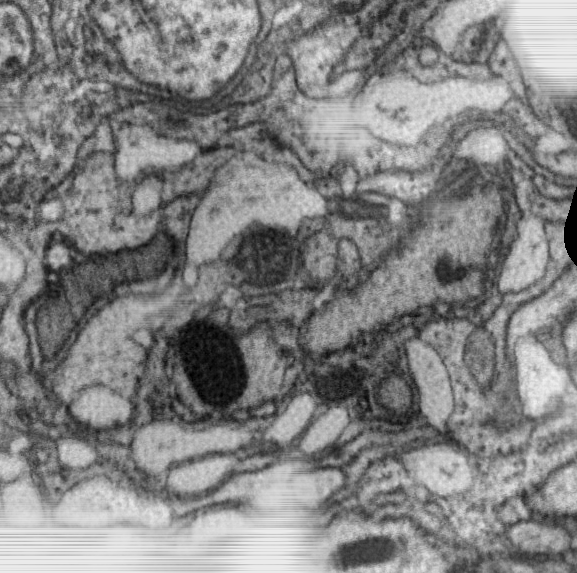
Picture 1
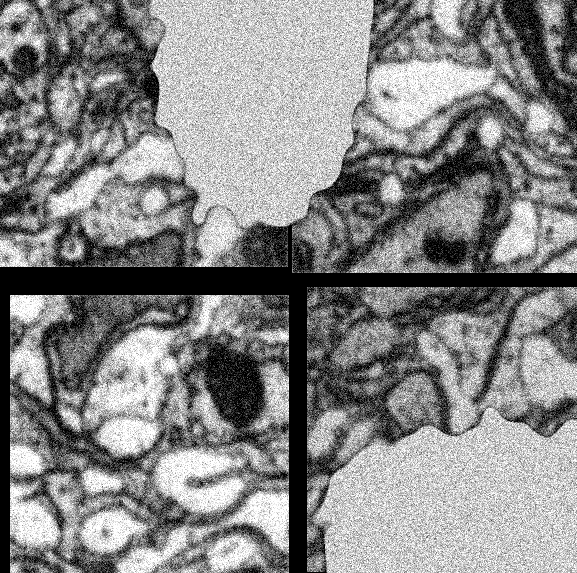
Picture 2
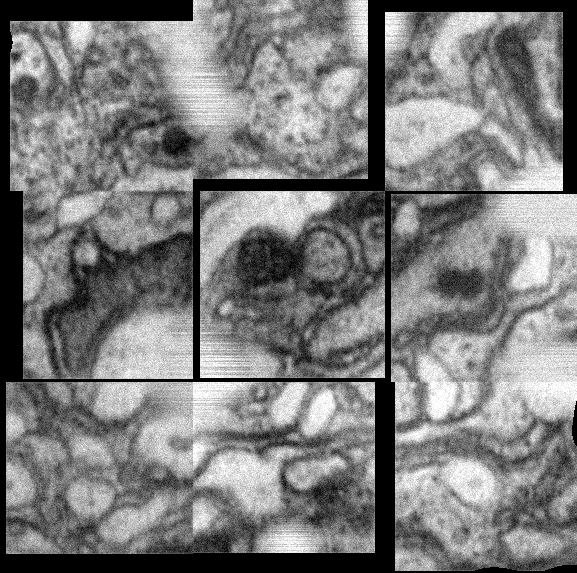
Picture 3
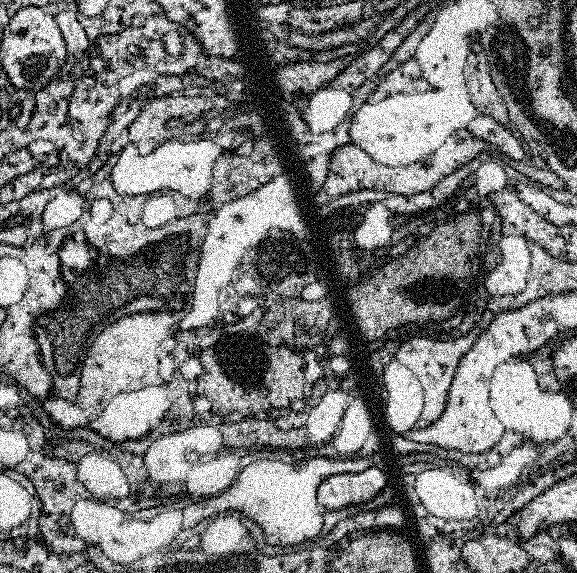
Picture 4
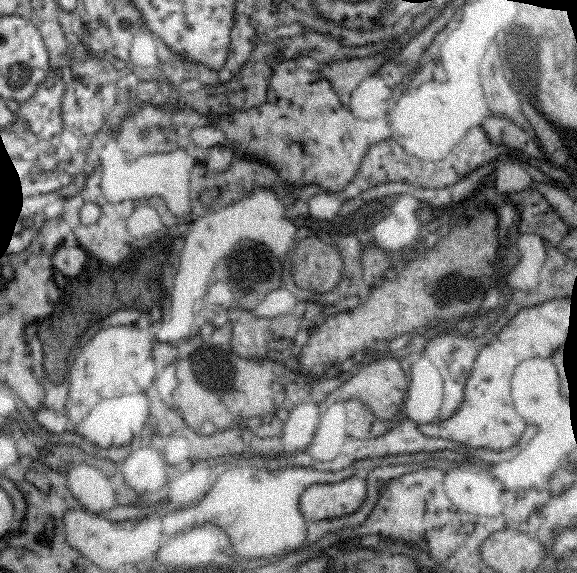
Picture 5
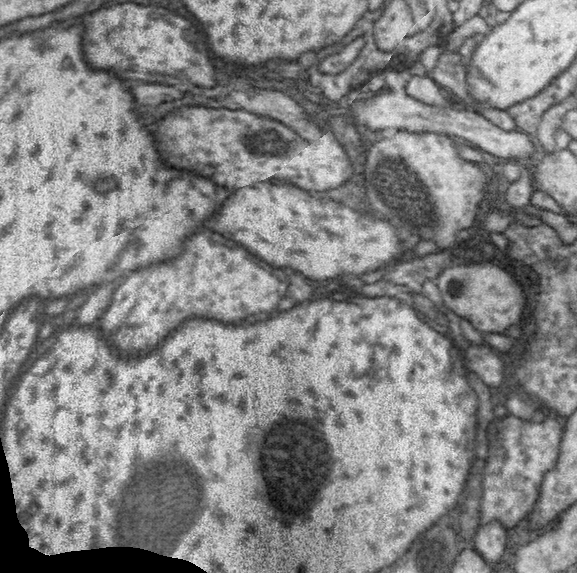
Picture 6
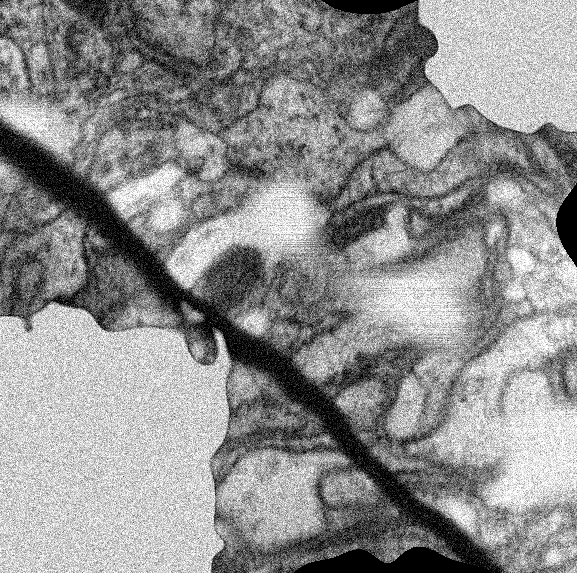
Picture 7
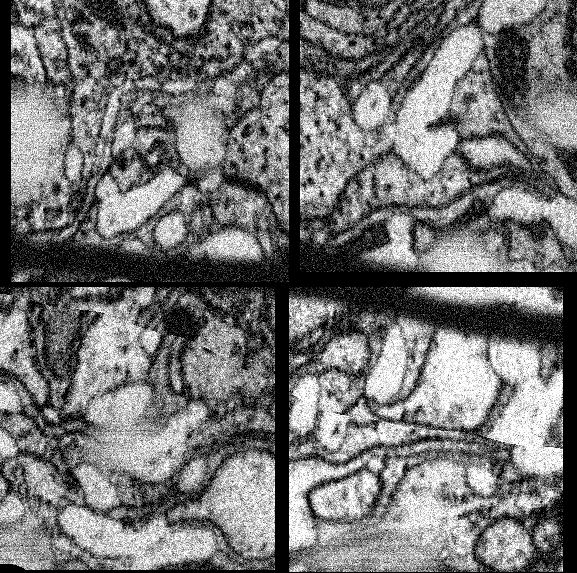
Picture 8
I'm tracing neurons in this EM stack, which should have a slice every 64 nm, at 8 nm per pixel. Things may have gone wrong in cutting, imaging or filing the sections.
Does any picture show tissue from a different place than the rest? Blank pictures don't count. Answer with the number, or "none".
6

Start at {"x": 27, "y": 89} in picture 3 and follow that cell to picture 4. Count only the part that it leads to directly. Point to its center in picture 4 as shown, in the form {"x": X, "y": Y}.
{"x": 32, "y": 49}

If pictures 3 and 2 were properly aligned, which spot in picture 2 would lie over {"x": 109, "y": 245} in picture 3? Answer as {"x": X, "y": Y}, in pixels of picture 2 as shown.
{"x": 97, "y": 241}

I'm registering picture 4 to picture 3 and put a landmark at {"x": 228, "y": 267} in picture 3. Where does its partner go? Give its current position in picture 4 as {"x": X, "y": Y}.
{"x": 246, "y": 264}

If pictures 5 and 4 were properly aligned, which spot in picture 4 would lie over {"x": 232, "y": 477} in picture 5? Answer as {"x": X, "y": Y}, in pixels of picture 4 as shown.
{"x": 256, "y": 470}

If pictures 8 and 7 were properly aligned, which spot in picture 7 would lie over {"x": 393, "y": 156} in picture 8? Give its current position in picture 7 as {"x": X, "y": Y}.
{"x": 392, "y": 151}

